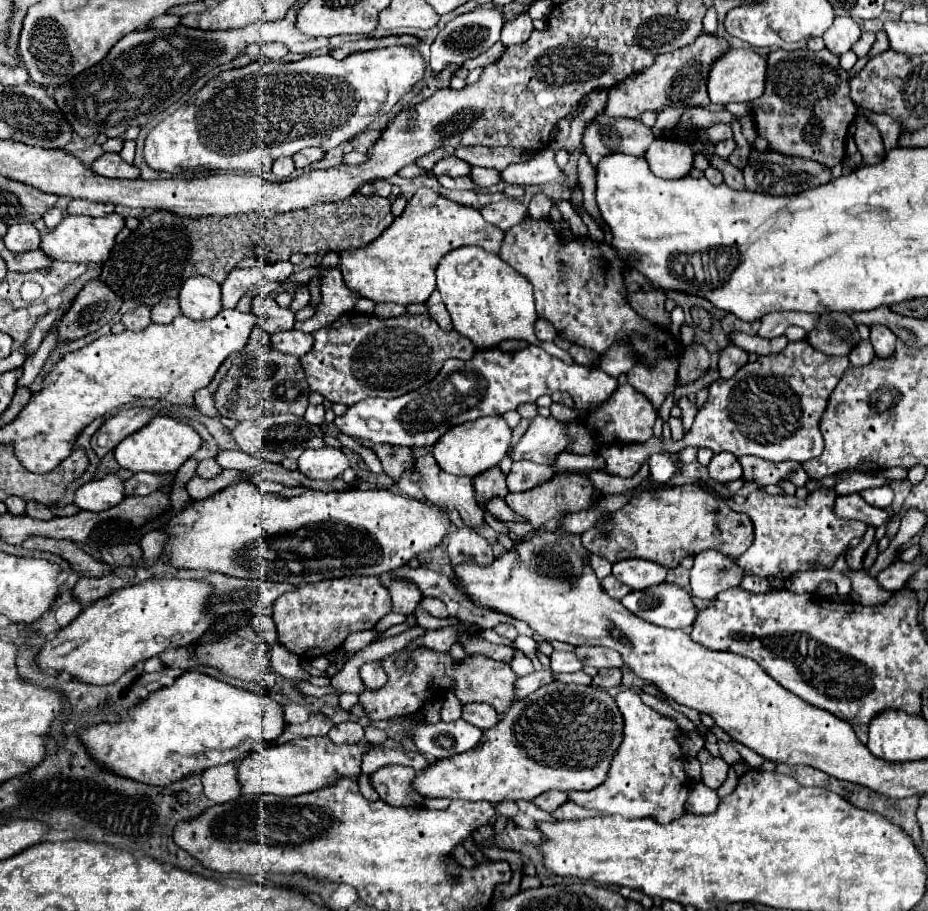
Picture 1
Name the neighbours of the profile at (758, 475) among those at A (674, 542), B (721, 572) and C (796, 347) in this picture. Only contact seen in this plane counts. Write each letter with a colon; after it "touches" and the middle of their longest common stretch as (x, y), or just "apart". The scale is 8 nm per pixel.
A: apart
B: apart
C: touches (770, 459)

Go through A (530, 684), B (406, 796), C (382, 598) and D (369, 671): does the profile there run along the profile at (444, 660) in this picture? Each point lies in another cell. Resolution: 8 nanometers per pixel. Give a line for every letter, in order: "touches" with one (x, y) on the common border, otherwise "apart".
A: touches (516, 687)
B: apart
C: apart
D: touches (385, 677)

